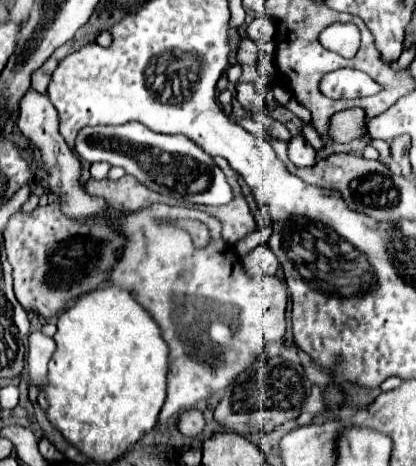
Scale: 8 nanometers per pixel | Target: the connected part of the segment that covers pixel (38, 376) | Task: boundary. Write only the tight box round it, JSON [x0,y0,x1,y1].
[28,332,56,408]

